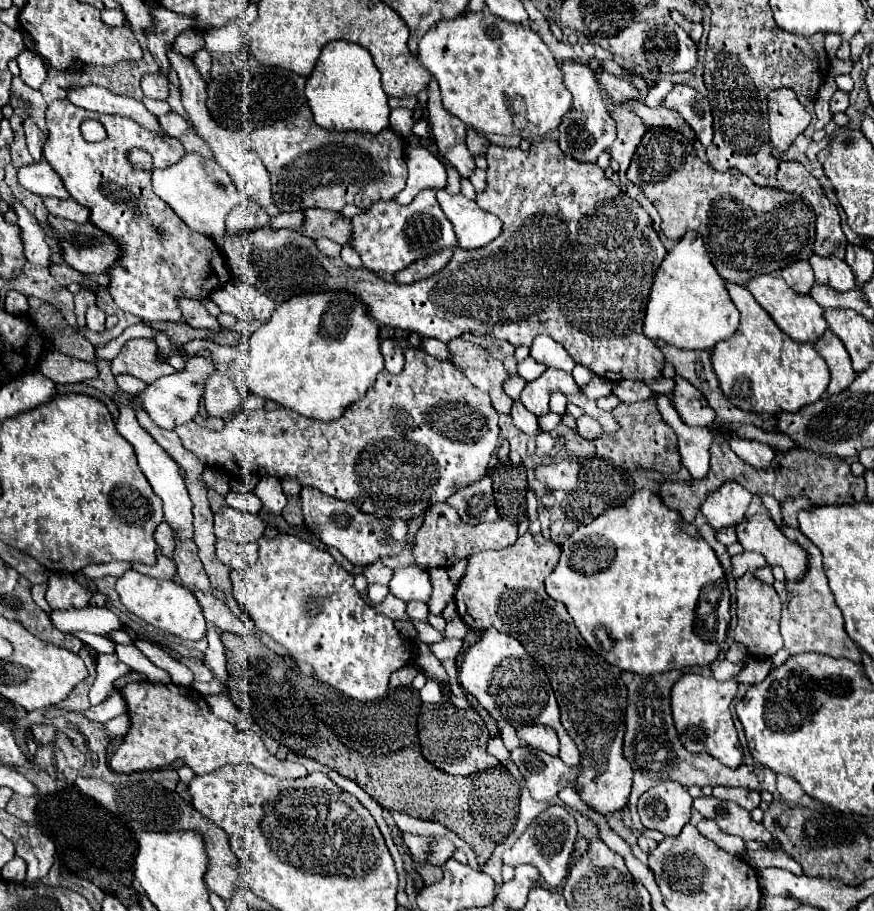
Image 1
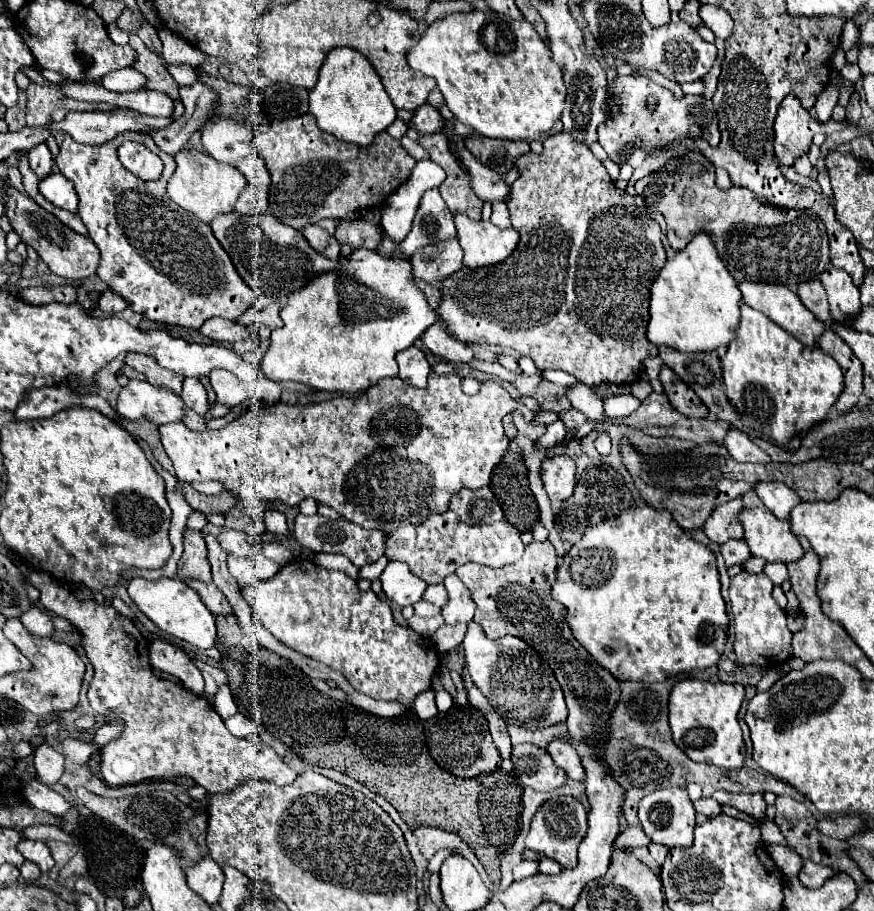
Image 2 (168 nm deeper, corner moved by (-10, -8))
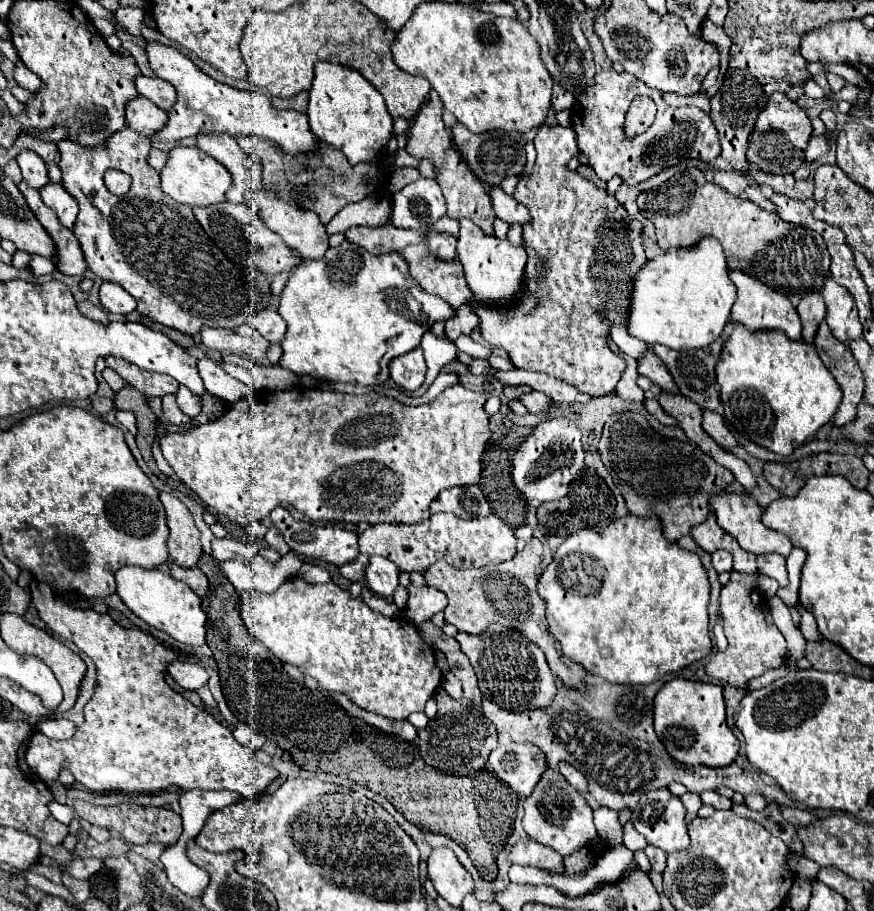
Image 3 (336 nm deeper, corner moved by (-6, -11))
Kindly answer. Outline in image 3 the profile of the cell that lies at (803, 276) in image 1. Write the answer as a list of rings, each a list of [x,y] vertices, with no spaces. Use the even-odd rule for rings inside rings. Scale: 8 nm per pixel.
[[[820,293],[804,295],[798,305],[798,315],[802,321],[802,339],[806,343],[812,343],[814,335],[818,331],[818,325],[826,315],[826,305],[822,301],[822,295]]]

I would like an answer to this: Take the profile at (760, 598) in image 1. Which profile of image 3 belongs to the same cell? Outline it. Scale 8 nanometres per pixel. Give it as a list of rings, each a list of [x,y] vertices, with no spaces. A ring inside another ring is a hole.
[[[732,571],[730,581],[720,595],[720,609],[724,615],[724,635],[728,639],[728,647],[726,651],[718,651],[710,657],[710,663],[706,663],[704,667],[708,677],[724,681],[738,689],[748,689],[748,681],[752,677],[758,677],[768,669],[784,665],[788,657],[786,639],[774,625],[772,615],[768,611],[768,603],[756,587],[756,575]]]

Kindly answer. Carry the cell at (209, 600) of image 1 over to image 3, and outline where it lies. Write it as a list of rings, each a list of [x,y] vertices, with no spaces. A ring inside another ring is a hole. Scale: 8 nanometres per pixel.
[[[168,561],[170,567],[170,575],[178,581],[184,581],[186,585],[190,585],[200,597],[204,597],[208,593],[208,579],[206,575],[196,567],[196,569],[188,569],[188,567],[180,567],[174,561]]]

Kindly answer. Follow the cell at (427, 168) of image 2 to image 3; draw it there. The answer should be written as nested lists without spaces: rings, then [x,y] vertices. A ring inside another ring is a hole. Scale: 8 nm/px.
[[[340,243],[338,247],[328,247],[326,255],[322,259],[302,259],[298,263],[298,267],[292,269],[292,275],[280,295],[280,307],[278,307],[278,313],[282,315],[282,319],[288,323],[288,331],[286,331],[286,339],[282,343],[282,349],[284,349],[284,355],[282,355],[282,361],[280,365],[296,375],[312,375],[316,379],[326,379],[326,381],[340,381],[340,383],[356,383],[356,385],[382,385],[390,373],[388,373],[388,365],[394,357],[398,355],[404,355],[412,349],[416,349],[420,345],[420,339],[422,335],[436,323],[436,321],[446,321],[446,319],[452,319],[456,315],[456,309],[452,305],[448,305],[446,301],[442,301],[440,297],[436,295],[430,295],[426,293],[424,289],[420,289],[418,281],[414,281],[414,277],[410,275],[408,271],[408,265],[404,261],[404,257],[400,257],[398,253],[390,253],[386,257],[368,257],[368,251],[360,249],[360,251],[354,251],[354,245],[346,245]]]

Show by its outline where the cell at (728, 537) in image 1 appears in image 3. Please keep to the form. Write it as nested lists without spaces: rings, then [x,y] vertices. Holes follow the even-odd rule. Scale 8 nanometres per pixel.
[[[714,551],[712,553],[712,567],[716,569],[716,573],[722,571],[732,571],[732,555],[728,551]]]

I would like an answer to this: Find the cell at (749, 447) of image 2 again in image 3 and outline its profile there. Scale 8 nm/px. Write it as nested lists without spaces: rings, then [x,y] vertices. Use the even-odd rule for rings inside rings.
[[[702,409],[702,429],[704,429],[720,447],[730,449],[730,447],[738,445],[736,439],[734,439],[734,435],[732,435],[732,433],[728,431],[728,427],[724,425],[722,417],[720,417],[718,413],[710,411],[710,409]]]

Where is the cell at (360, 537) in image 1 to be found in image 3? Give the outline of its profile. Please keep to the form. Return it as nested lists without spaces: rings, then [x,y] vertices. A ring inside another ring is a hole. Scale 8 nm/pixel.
[[[278,507],[270,513],[274,527],[280,529],[280,533],[284,535],[286,543],[290,545],[292,551],[296,551],[298,555],[306,555],[306,557],[314,557],[318,561],[328,561],[334,565],[344,565],[350,563],[356,555],[358,555],[358,541],[356,541],[356,533],[346,531],[346,529],[336,529],[336,527],[322,527],[316,525],[312,521],[296,521],[288,509]]]

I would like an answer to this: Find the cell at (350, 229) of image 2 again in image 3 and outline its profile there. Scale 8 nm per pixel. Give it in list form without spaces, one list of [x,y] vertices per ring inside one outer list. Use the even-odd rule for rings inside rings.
[[[382,225],[382,227],[352,227],[346,231],[346,239],[364,247],[366,251],[370,253],[400,253],[406,263],[410,265],[410,273],[412,277],[418,281],[418,285],[426,291],[430,291],[432,295],[438,295],[442,297],[446,303],[454,305],[454,307],[460,307],[464,305],[466,301],[472,299],[472,291],[466,283],[466,277],[464,277],[464,269],[462,269],[462,263],[458,261],[458,257],[450,259],[450,261],[444,261],[444,259],[438,259],[434,253],[428,251],[428,243],[426,243],[426,231],[414,231],[414,229],[398,229],[394,225]]]

